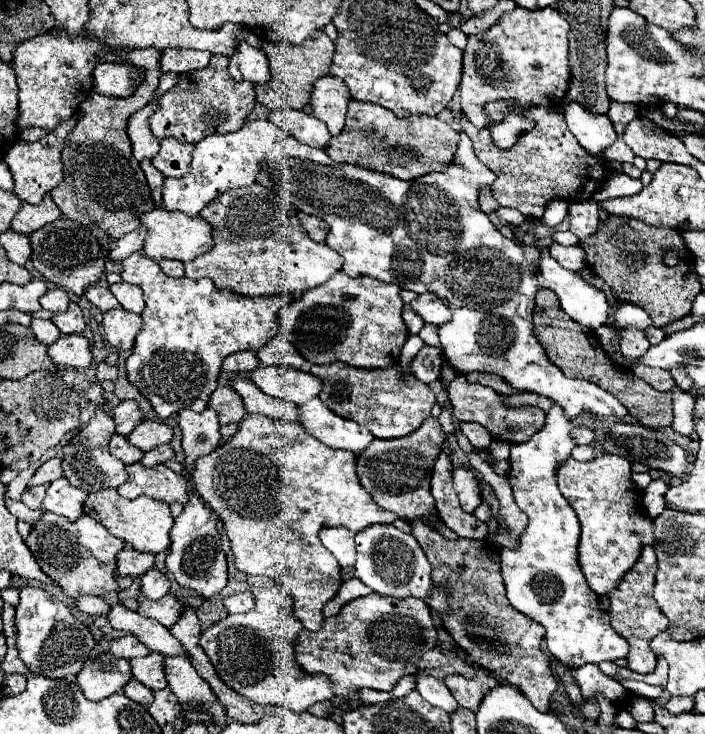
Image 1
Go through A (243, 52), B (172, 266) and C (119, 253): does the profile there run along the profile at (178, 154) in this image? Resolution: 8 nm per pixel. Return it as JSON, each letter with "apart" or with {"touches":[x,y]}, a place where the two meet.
{"A":"apart","B":"apart","C":"apart"}

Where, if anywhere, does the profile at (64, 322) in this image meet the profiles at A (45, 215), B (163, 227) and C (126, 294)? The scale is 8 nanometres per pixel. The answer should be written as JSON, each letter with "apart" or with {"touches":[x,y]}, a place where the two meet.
{"A":"apart","B":"apart","C":"apart"}

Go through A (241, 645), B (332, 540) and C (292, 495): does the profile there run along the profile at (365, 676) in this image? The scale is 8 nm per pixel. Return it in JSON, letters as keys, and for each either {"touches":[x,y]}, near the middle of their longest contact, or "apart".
{"A":{"touches":[310,674]},"B":"apart","C":{"touches":[317,630]}}

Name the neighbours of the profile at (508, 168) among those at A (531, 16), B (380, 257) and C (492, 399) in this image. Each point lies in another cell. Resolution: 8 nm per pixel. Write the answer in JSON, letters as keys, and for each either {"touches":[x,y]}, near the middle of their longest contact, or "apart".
{"A":{"touches":[471,122]},"B":{"touches":[477,156]},"C":"apart"}

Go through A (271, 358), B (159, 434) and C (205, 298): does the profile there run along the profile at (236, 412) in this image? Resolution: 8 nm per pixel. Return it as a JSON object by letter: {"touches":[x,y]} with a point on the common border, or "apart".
{"A":"apart","B":"apart","C":{"touches":[212,393]}}

